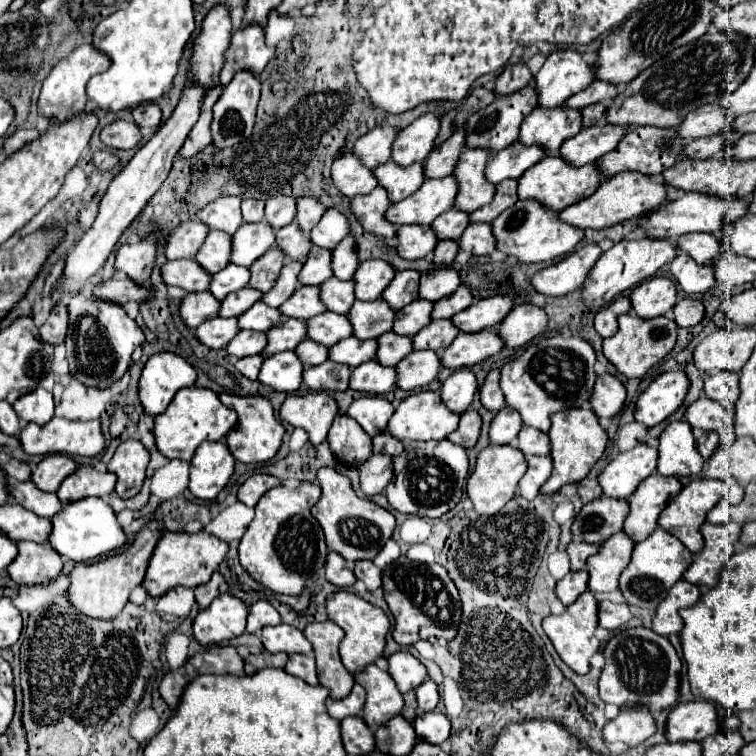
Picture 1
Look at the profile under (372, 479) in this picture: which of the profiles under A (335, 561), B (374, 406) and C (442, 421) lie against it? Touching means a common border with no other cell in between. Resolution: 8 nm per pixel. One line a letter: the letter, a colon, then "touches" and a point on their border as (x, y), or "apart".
A: apart
B: apart
C: apart

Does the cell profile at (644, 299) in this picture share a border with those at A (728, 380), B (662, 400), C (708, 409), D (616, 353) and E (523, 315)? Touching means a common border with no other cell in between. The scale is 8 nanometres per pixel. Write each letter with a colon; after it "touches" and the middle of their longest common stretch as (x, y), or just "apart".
A: apart
B: apart
C: apart
D: touches (648, 317)
E: apart

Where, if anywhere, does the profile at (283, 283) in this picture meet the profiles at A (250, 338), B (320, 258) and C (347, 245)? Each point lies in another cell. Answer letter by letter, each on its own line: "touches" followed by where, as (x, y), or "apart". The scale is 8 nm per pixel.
A: apart
B: touches (299, 274)
C: apart

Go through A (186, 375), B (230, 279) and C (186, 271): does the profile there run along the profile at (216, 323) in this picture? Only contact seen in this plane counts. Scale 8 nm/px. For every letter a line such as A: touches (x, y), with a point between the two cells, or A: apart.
A: apart
B: apart
C: apart

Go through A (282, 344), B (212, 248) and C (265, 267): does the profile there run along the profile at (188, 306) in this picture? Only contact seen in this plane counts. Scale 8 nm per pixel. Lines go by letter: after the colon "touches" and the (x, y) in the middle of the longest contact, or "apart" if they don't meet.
A: apart
B: apart
C: apart

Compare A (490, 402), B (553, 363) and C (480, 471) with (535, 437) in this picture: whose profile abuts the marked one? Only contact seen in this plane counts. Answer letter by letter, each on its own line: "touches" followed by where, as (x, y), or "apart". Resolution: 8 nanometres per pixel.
A: apart
B: touches (535, 427)
C: touches (520, 450)

